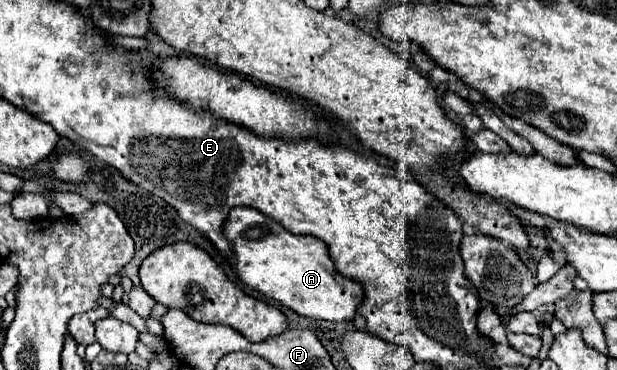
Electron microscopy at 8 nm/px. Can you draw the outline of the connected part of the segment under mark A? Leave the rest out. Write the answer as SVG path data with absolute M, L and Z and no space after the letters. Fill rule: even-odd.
M251 207L231 209L223 235L235 249L235 263L231 265L239 281L261 295L293 309L301 317L325 321L351 321L359 303L363 301L363 287L339 275L329 259L327 245L311 235L293 235L277 221L265 217Z

